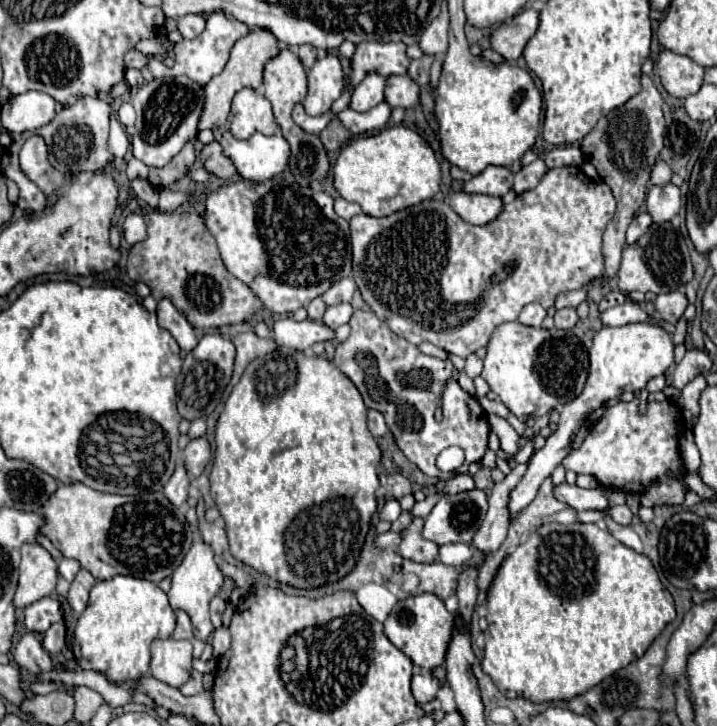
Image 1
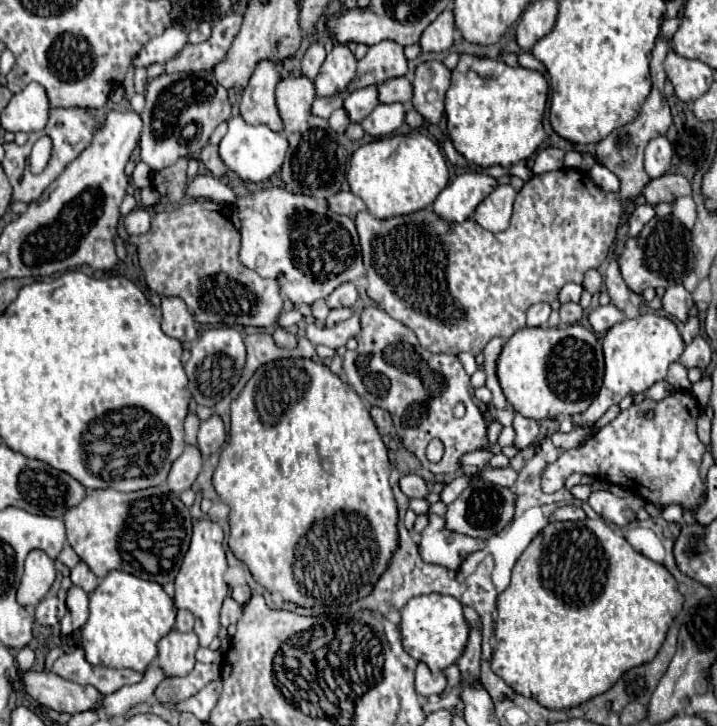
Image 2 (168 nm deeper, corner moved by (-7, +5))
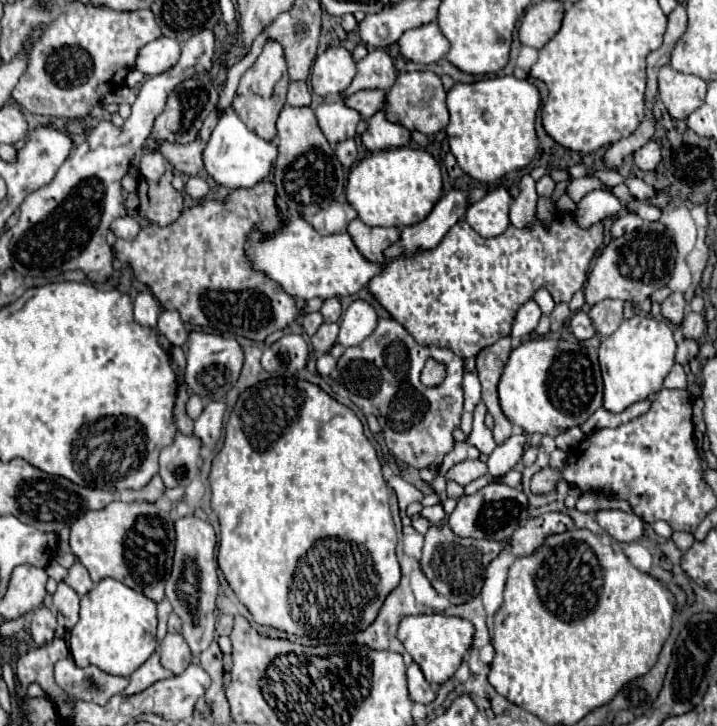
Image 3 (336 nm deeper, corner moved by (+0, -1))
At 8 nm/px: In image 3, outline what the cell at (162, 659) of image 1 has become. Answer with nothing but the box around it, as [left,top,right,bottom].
[158,633,192,675]

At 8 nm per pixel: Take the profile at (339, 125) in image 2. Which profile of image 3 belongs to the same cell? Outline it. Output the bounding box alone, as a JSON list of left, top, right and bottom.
[336,141,356,167]

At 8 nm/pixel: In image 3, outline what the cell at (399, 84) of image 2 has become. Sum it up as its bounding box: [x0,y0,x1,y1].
[342,89,386,119]

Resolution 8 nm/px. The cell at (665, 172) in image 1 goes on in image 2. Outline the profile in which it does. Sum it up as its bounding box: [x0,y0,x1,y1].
[645,137,673,179]

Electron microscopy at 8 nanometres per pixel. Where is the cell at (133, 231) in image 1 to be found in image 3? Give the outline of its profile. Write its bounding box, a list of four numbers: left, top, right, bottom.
[110,215,140,239]

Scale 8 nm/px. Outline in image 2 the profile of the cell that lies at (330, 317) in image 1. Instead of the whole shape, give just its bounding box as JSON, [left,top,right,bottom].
[325,307,353,327]

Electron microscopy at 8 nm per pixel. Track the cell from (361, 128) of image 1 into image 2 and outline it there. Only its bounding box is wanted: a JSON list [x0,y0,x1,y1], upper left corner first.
[363,103,405,137]

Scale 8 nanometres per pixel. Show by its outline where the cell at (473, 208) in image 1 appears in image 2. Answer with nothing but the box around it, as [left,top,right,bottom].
[473,185,517,233]

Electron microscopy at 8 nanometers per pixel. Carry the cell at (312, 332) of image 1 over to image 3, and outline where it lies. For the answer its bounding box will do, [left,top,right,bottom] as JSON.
[338,299,378,347]

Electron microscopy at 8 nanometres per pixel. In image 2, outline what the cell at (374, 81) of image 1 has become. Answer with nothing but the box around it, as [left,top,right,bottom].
[345,85,379,121]

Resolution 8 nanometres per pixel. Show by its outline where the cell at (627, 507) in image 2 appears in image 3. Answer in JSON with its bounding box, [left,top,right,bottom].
[596,509,646,543]

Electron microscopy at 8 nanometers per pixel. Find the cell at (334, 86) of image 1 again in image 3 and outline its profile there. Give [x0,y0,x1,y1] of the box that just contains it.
[312,47,356,95]

